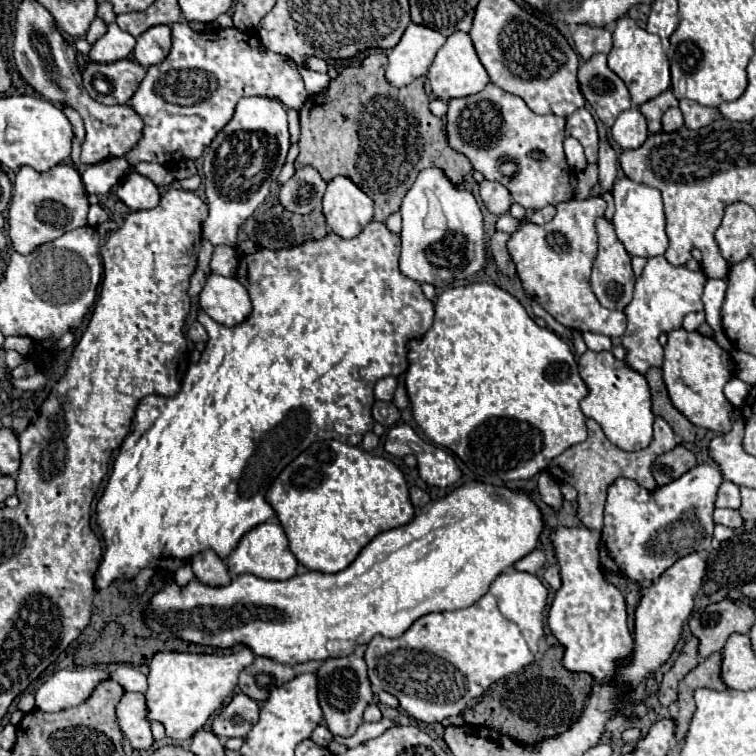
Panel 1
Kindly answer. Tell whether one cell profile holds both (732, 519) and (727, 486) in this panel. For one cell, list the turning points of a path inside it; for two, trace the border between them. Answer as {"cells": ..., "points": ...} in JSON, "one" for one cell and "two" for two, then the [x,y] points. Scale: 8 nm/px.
{"cells":"two","points":[[715,508],[739,510]]}

